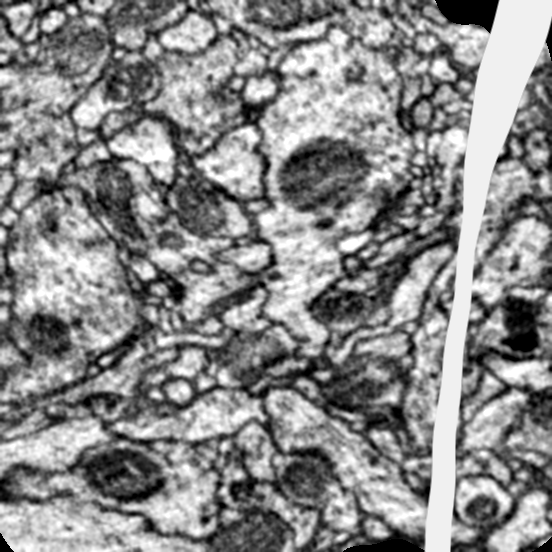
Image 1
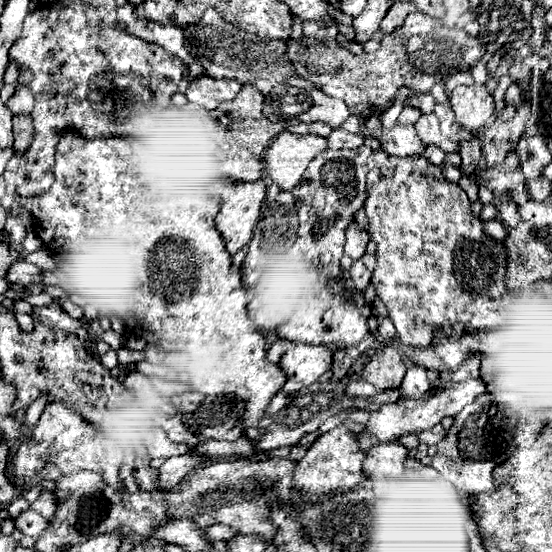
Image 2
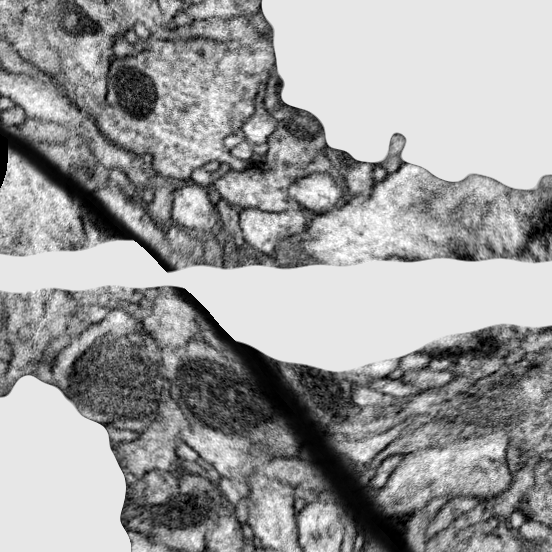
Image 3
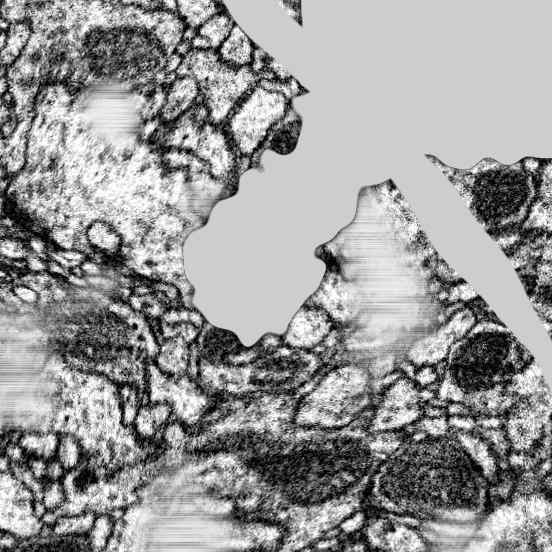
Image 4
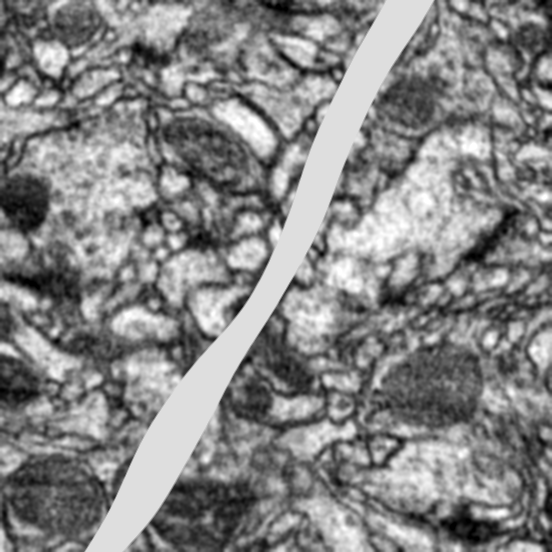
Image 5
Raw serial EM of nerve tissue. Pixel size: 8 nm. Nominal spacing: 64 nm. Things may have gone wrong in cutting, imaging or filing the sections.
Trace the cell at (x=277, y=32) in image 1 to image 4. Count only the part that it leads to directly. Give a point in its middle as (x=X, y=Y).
(x=117, y=45)

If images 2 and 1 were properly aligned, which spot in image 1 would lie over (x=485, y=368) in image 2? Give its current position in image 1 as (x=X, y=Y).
(x=93, y=415)

